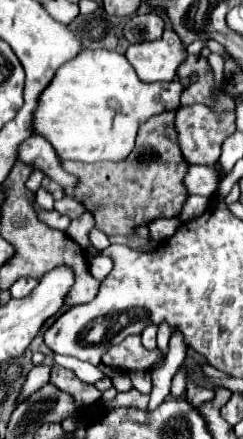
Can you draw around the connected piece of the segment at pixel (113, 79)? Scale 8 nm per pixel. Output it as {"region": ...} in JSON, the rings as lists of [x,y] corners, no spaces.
{"region":[[[96,49],[76,55],[76,59],[64,63],[50,85],[40,93],[36,113],[32,115],[32,133],[40,133],[56,149],[60,159],[96,163],[96,161],[120,161],[134,149],[134,139],[144,121],[162,113],[164,109],[174,109],[174,103],[180,103],[184,87],[178,81],[170,83],[142,83],[138,81],[128,59],[116,51]]]}

